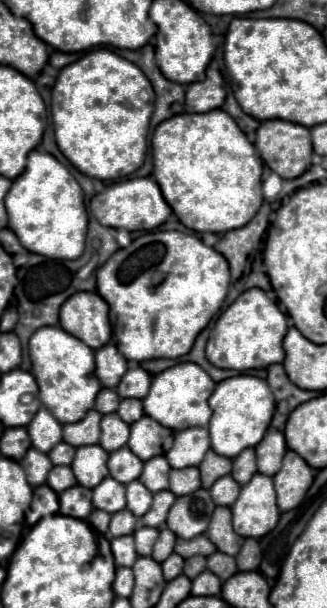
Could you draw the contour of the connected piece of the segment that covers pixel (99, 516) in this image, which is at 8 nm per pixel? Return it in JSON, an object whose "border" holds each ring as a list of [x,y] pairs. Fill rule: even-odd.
{"border":[[[92,510],[92,514],[90,514],[90,518],[88,518],[88,522],[98,530],[98,532],[102,532],[102,534],[108,534],[108,524],[110,524],[110,514],[108,512],[104,512],[104,510]]]}

